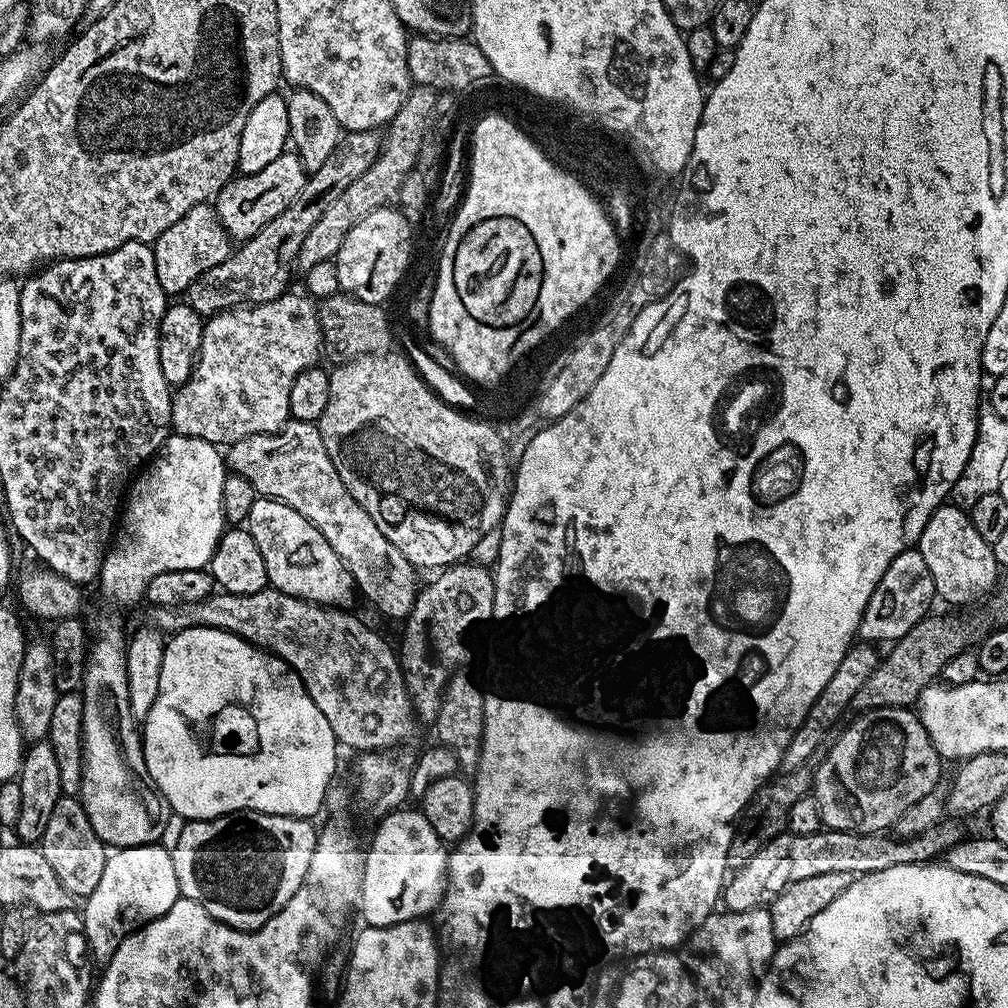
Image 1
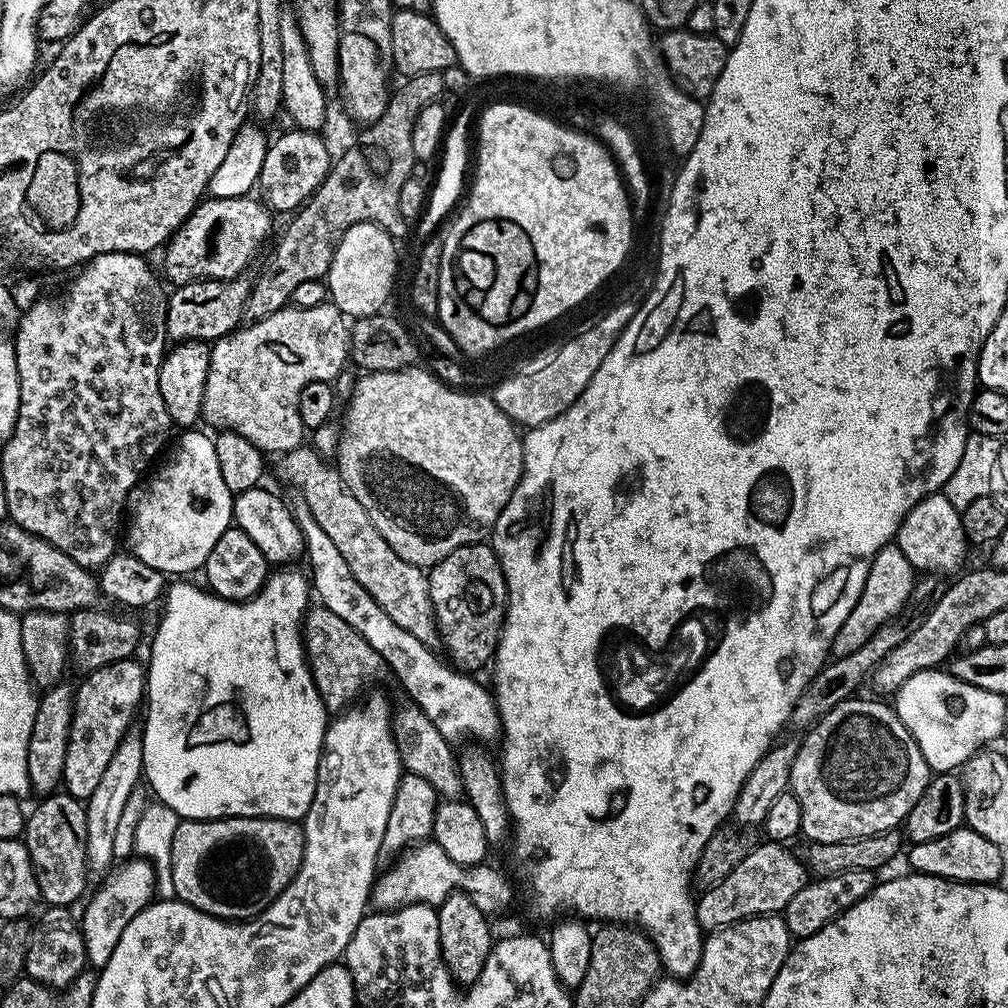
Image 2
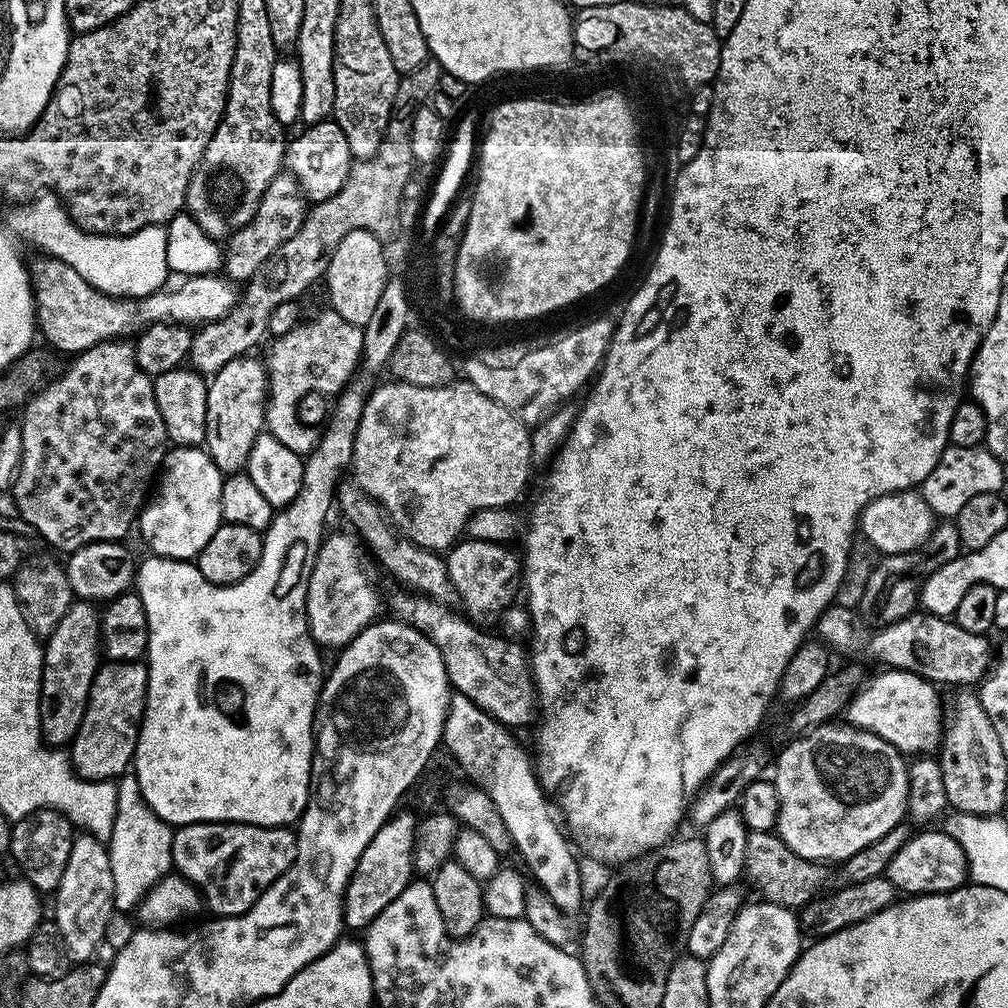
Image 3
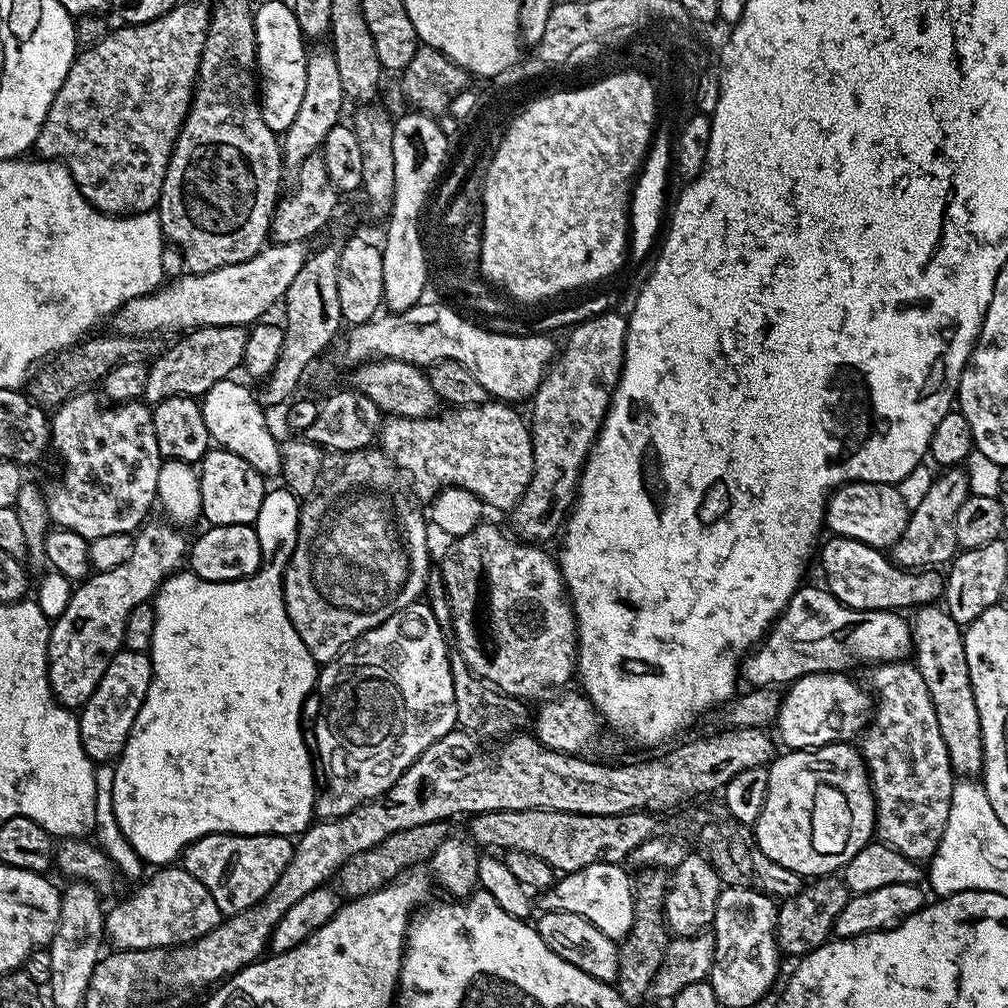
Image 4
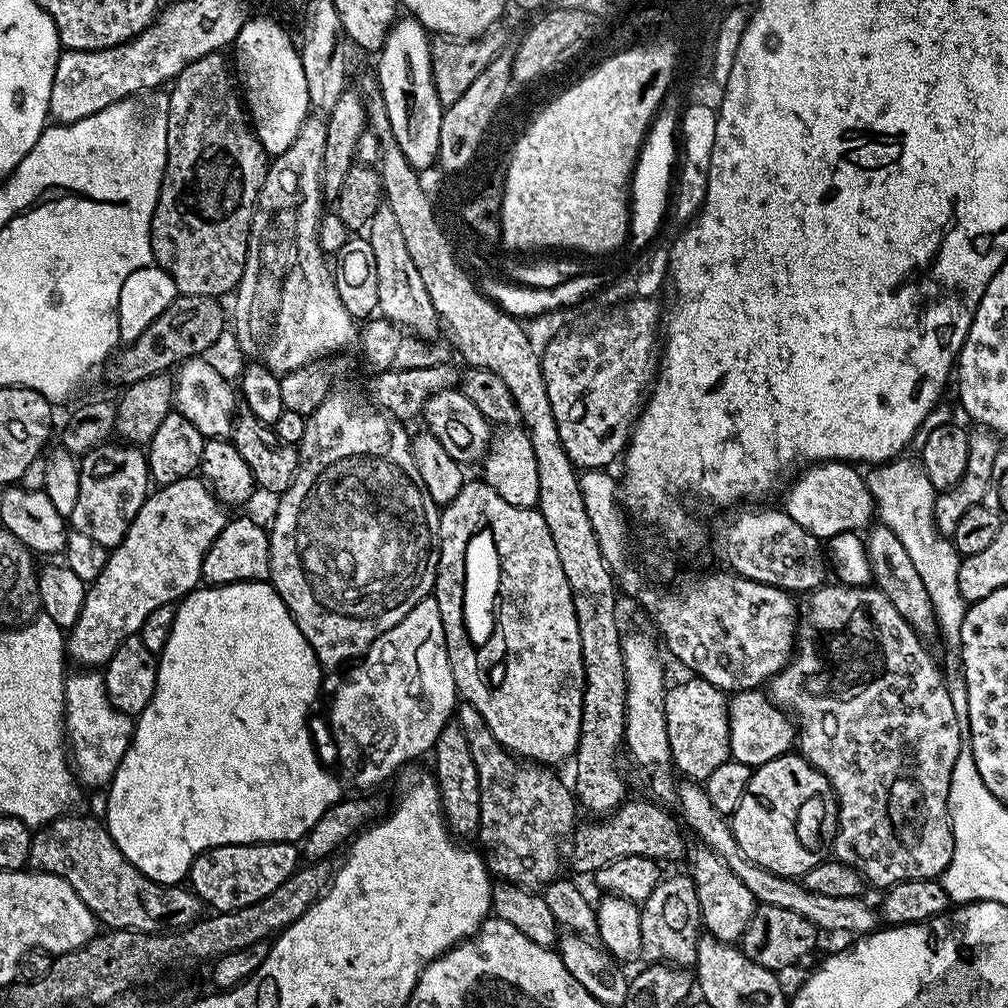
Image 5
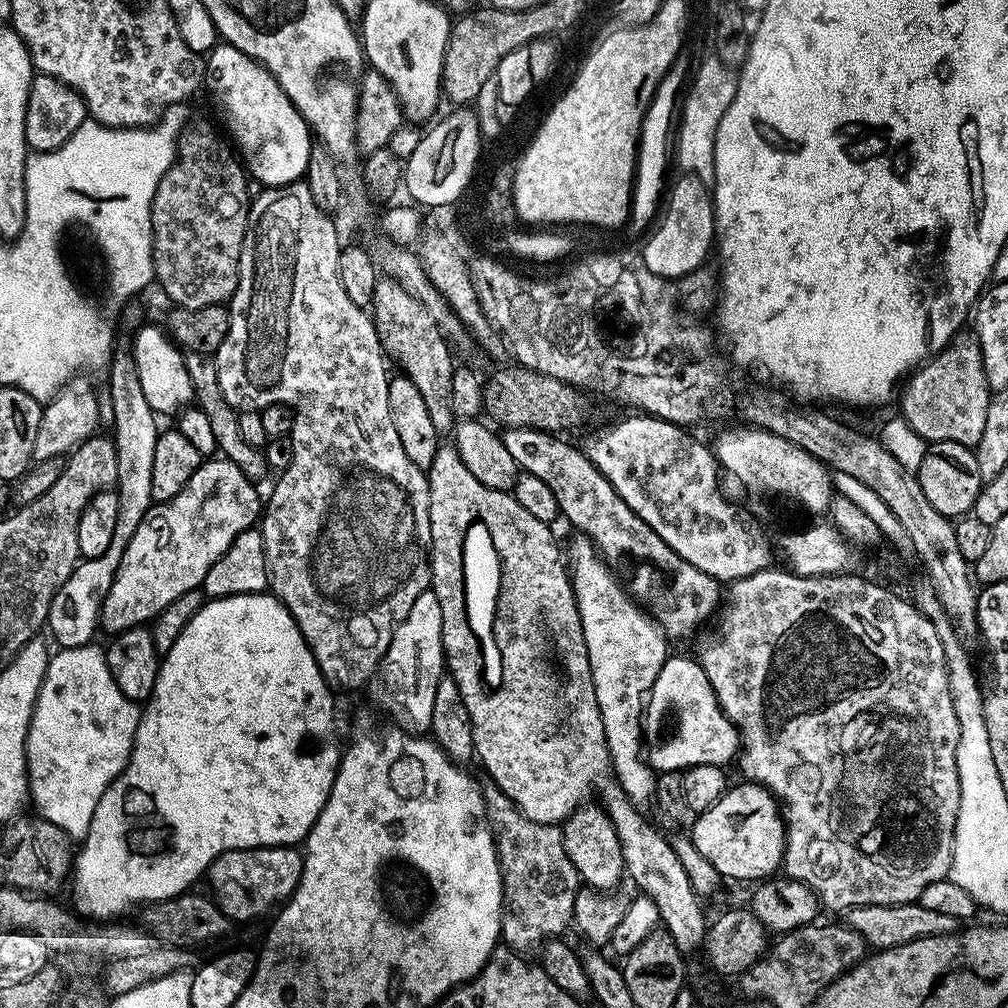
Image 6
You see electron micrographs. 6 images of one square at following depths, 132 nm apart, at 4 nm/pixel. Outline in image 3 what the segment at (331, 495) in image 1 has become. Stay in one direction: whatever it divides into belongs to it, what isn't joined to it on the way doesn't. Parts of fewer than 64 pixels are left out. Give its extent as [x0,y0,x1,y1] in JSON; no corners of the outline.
[392,590,538,730]

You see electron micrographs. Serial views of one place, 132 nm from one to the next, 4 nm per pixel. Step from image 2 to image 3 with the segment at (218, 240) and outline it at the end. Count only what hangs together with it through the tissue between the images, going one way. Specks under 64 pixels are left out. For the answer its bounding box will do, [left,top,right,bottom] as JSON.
[223,171,309,282]

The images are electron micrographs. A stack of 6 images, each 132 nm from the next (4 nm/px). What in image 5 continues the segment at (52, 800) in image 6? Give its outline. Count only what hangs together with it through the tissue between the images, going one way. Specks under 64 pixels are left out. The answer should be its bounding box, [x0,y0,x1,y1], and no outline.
[64,670,134,785]

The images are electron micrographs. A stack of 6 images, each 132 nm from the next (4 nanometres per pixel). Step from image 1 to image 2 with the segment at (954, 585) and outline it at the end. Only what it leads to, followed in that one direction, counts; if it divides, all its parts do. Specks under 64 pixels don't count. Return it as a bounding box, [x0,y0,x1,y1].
[894,494,970,574]

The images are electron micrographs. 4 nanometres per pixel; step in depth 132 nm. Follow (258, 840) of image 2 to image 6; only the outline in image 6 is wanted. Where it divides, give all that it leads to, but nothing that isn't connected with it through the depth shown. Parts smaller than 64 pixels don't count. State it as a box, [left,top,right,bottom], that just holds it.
[210,846,304,922]

